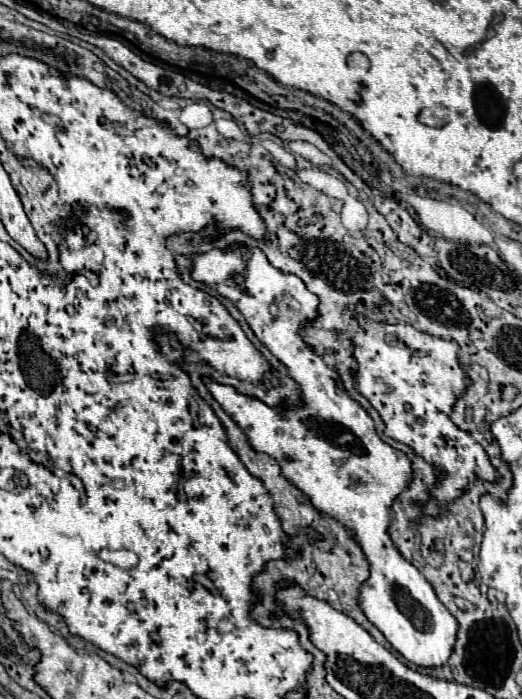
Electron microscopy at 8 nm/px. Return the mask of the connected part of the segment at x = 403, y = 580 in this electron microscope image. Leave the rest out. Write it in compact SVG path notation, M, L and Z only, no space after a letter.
M212 248L206 254L194 256L194 270L192 278L198 282L206 282L210 288L218 290L222 296L232 300L236 308L244 314L246 322L254 330L254 334L266 344L266 348L288 366L290 376L300 384L300 390L304 394L304 408L270 408L264 402L238 394L232 386L216 384L210 378L206 378L206 386L214 400L220 402L224 412L232 416L232 420L246 432L250 444L258 452L270 454L274 460L280 462L282 474L298 486L306 496L310 496L316 510L336 518L338 522L346 524L360 540L364 554L370 560L370 578L360 588L360 606L368 620L386 636L386 640L412 664L422 668L442 668L450 654L454 652L456 634L458 634L458 620L448 612L448 608L438 600L432 584L420 574L420 570L408 562L392 542L388 528L392 524L392 504L394 500L408 488L408 484L414 480L414 470L410 458L394 450L390 444L380 440L376 434L374 420L368 416L368 412L348 396L340 382L340 374L336 368L328 366L324 356L318 354L304 338L302 332L308 324L312 324L318 318L318 296L306 290L304 282L300 278L294 278L292 274L282 274L282 270L274 270L270 262L266 262L266 256L260 248L234 248L234 252L222 252L218 248Z

